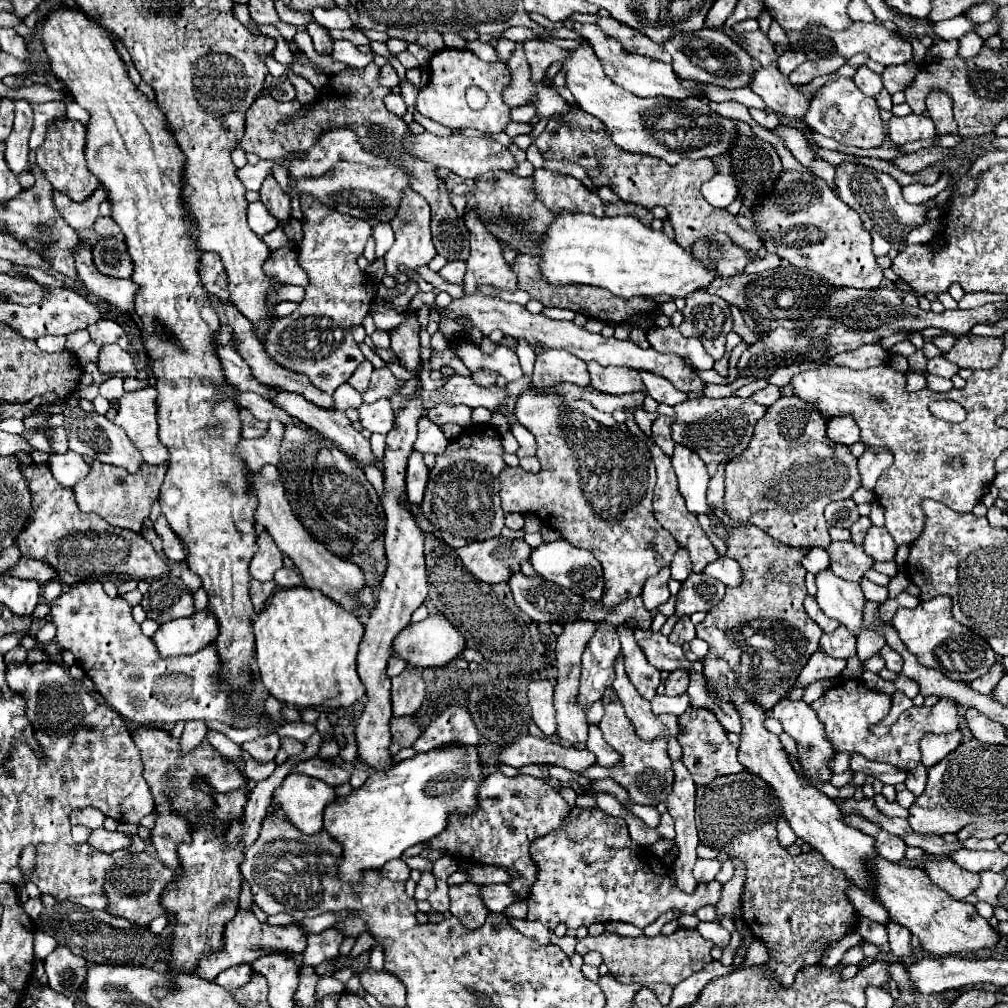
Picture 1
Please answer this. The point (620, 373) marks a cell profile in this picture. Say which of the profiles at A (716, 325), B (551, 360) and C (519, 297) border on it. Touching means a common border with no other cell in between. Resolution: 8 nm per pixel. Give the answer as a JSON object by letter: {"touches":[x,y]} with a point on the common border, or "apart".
{"A":"apart","B":{"touches":[588,373]},"C":"apart"}

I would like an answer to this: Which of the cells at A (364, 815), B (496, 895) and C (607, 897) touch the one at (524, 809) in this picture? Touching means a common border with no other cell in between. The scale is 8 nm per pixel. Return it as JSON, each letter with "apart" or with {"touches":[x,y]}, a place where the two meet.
{"A":{"touches":[459,813]},"B":{"touches":[512,891]},"C":{"touches":[530,855]}}

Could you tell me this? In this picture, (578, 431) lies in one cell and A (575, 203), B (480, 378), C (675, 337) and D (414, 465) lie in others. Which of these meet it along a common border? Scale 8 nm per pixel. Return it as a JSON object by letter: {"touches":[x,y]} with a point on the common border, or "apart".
{"A":"apart","B":"apart","C":"apart","D":"apart"}

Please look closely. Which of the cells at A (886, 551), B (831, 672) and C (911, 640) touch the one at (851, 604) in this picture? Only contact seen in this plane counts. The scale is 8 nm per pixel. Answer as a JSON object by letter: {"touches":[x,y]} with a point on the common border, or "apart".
{"A":"apart","B":"apart","C":"apart"}

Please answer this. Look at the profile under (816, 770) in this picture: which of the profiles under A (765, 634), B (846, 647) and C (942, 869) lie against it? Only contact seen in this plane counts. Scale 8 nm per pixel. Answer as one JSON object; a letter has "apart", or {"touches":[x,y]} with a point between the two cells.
{"A":{"touches":[776,703]},"B":"apart","C":"apart"}

